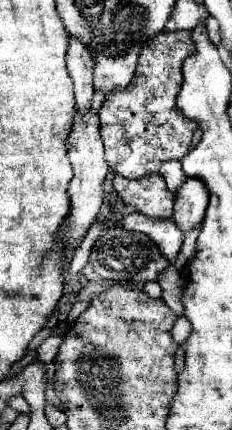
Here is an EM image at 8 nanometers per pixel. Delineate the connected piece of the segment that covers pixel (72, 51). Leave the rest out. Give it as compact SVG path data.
M69 35L67 69L75 83L77 109L79 113L85 113L91 107L93 97L93 59L89 49L85 49L85 45L75 35Z

